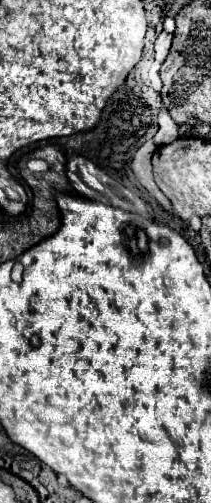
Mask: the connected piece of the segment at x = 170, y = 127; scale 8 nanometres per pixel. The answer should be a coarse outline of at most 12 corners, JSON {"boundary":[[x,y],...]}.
{"boundary":[[167,108],[159,110],[157,130],[153,138],[157,146],[173,142],[179,126]]}

